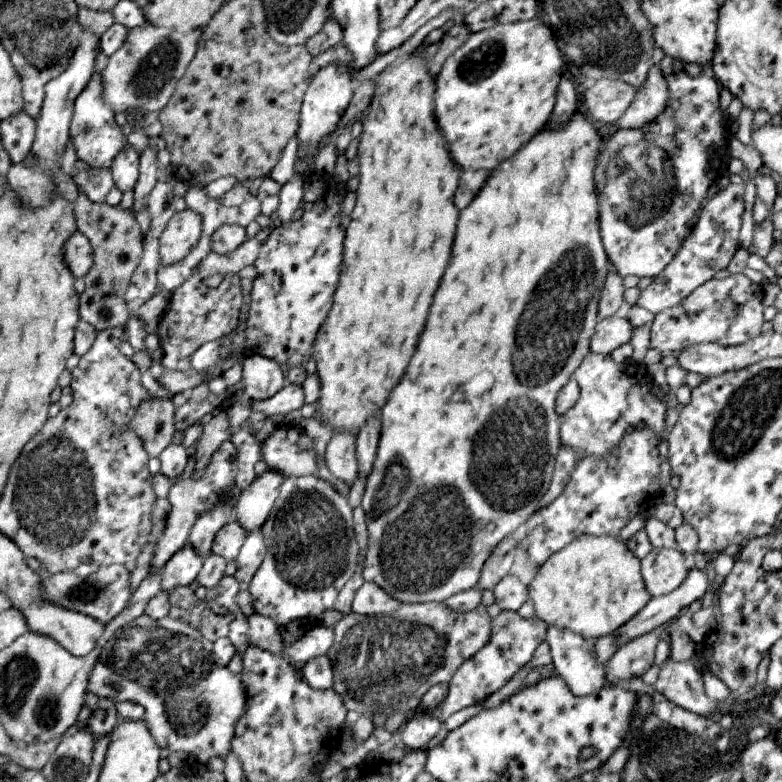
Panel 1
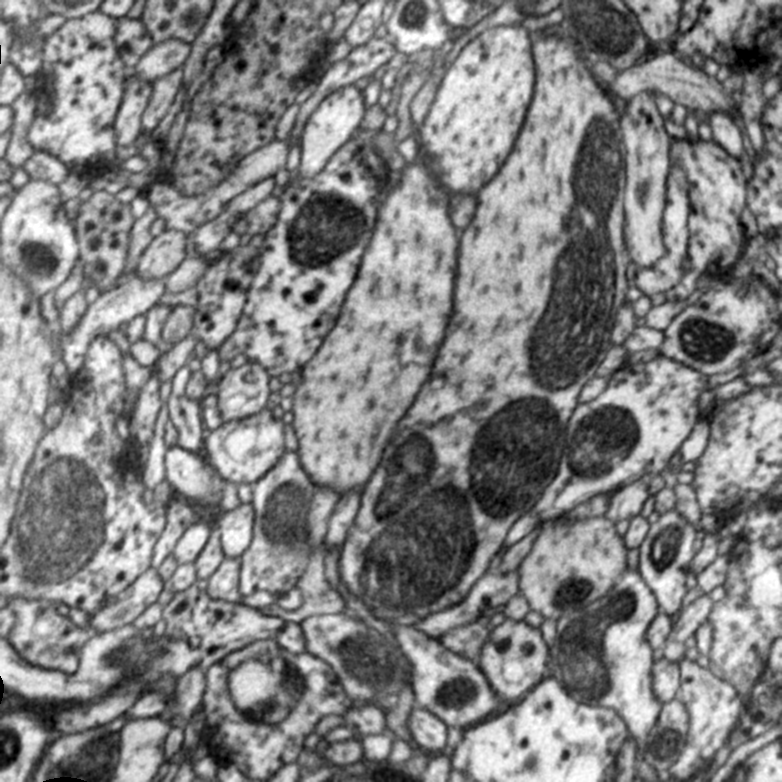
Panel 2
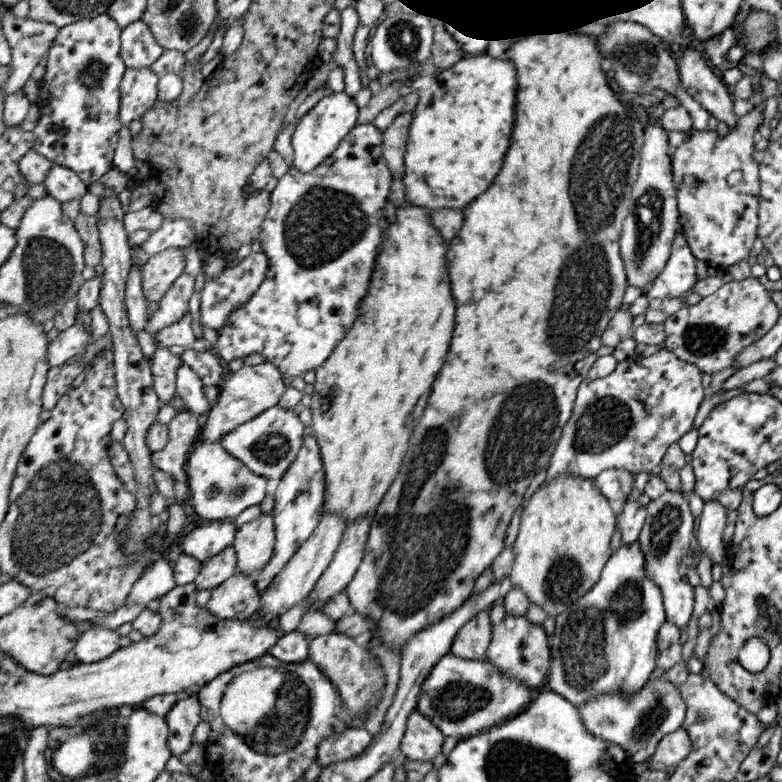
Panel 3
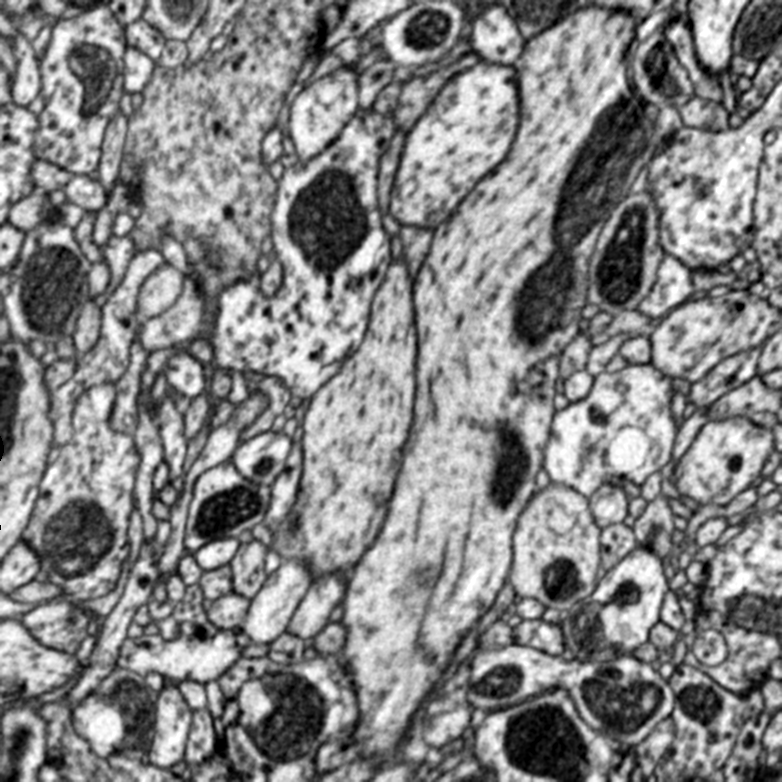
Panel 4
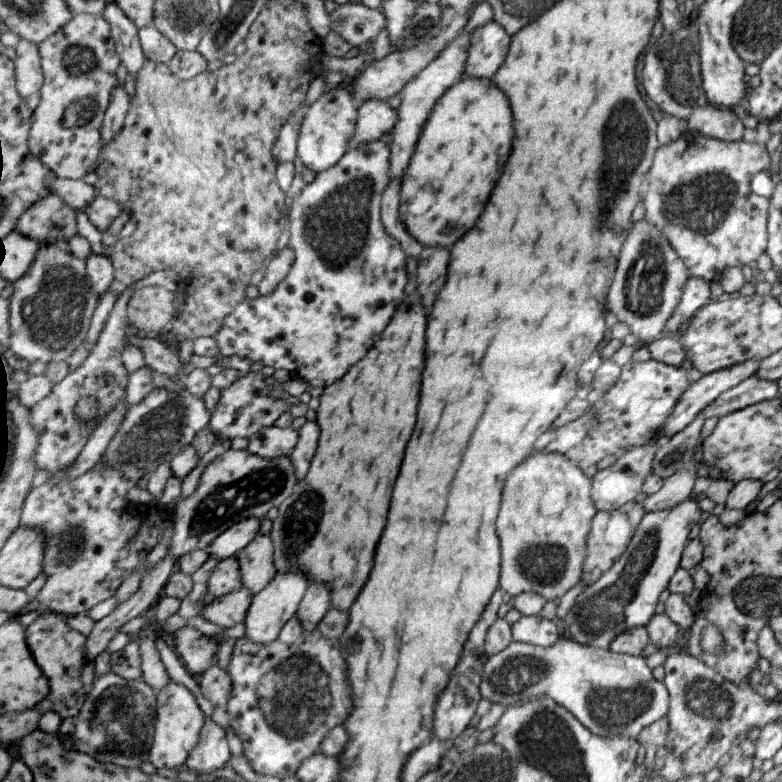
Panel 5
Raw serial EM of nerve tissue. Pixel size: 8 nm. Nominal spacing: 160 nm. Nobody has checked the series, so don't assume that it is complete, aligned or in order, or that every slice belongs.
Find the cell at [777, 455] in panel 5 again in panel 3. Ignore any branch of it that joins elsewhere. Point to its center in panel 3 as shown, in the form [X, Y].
[748, 432]

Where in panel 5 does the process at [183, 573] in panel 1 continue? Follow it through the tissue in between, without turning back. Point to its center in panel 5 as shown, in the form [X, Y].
[231, 543]

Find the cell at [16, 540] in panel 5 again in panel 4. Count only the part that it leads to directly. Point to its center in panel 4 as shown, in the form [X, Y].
[20, 569]

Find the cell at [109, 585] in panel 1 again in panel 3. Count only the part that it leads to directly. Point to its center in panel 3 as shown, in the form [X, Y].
[157, 583]

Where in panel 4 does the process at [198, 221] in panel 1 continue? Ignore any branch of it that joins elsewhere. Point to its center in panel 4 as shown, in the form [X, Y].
[162, 291]

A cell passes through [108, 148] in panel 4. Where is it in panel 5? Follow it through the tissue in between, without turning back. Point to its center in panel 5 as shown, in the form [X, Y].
[114, 119]

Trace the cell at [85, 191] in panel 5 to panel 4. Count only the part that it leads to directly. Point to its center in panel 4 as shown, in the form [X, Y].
[51, 178]

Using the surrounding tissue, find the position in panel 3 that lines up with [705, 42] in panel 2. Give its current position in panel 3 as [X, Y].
[727, 61]

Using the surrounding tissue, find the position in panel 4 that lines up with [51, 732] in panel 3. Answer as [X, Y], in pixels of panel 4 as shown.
[76, 701]

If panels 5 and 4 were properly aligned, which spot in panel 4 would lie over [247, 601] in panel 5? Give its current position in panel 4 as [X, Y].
[238, 616]

